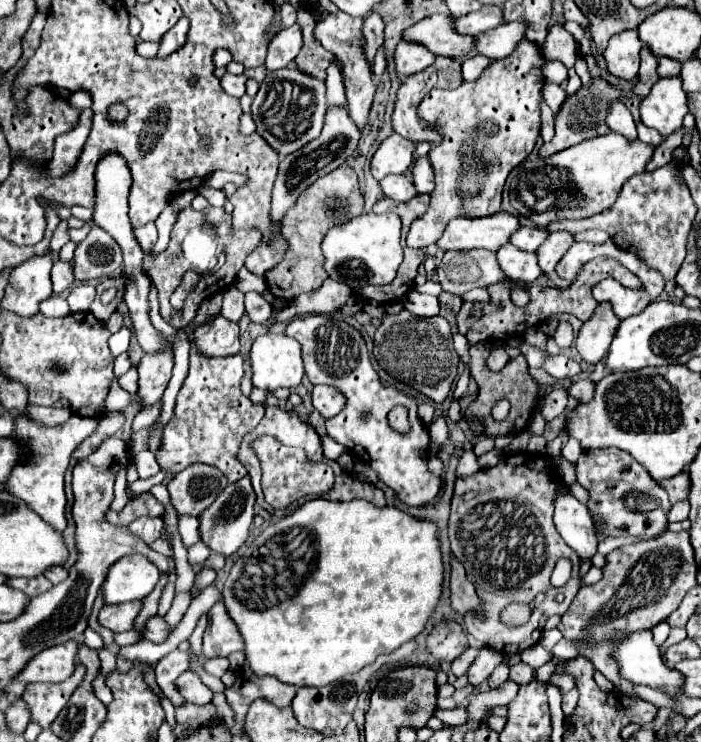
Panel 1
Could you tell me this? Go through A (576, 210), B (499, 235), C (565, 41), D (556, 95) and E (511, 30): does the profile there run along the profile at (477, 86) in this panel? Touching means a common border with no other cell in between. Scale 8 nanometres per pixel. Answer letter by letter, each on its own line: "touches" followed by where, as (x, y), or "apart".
A: touches (521, 162)
B: touches (471, 217)
C: touches (542, 52)
D: touches (541, 92)
E: touches (508, 53)

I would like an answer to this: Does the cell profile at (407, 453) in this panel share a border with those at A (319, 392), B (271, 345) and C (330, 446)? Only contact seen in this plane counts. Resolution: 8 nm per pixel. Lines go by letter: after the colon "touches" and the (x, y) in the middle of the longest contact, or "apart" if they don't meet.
A: touches (340, 394)
B: touches (300, 349)
C: touches (337, 441)

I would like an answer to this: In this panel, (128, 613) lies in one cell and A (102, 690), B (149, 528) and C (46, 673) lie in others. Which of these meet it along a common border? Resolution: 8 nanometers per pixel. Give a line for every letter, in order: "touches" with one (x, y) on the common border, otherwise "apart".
A: apart
B: apart
C: apart

